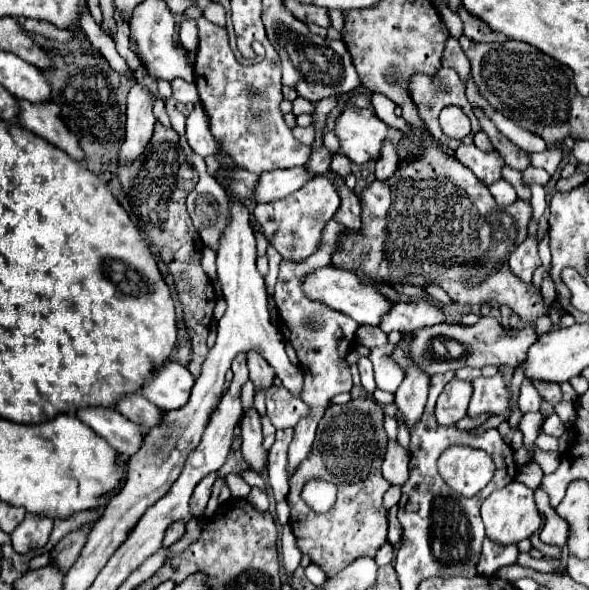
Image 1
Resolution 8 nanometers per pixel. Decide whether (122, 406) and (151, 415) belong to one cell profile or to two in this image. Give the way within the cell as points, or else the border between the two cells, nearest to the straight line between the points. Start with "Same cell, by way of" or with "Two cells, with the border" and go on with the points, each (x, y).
Same cell, by way of (137, 411)

